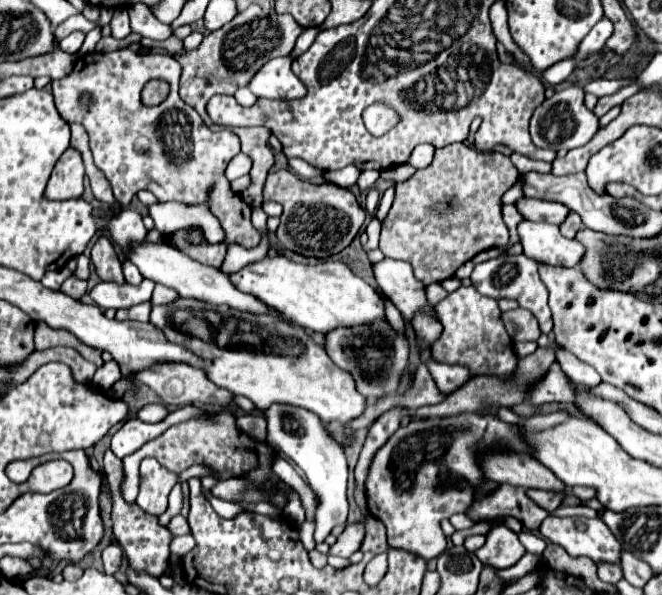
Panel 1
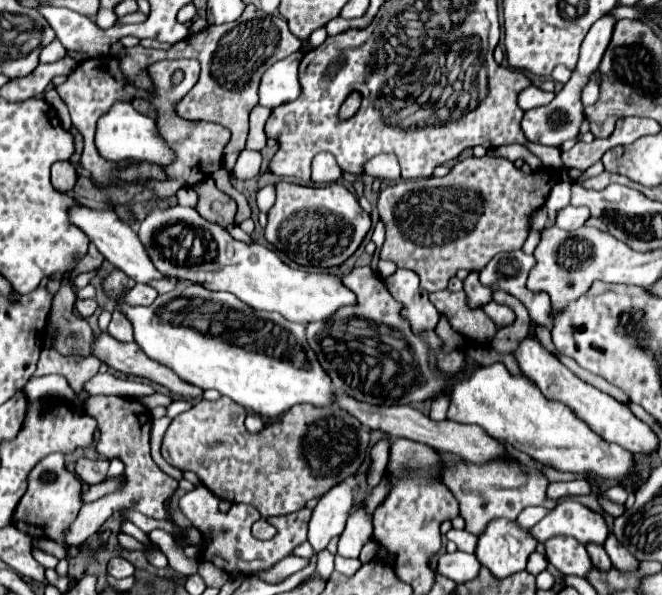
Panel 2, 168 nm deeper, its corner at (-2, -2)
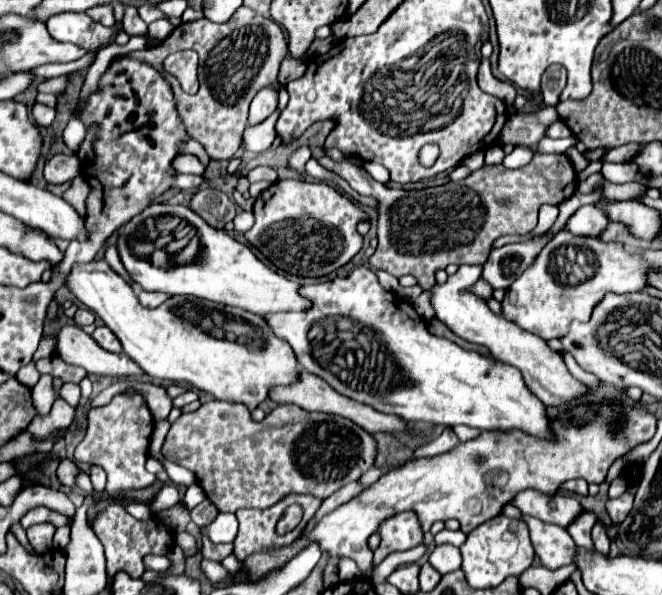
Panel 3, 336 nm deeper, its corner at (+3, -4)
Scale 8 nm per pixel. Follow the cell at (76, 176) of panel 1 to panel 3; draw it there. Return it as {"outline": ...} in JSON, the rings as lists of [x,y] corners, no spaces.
{"outline":[[[53,155],[45,167],[43,175],[47,183],[67,183],[79,175],[81,159],[77,155]]]}

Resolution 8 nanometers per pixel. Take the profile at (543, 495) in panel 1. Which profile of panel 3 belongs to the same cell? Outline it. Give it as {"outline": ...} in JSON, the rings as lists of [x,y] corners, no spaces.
{"outline":[[[573,479],[561,485],[563,489],[571,491],[571,493],[579,493],[579,495],[587,495],[587,481],[585,479]]]}

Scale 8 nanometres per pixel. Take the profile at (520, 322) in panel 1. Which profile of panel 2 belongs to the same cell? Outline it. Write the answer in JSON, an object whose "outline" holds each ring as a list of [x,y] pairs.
{"outline":[[[490,301],[488,305],[484,305],[484,313],[496,323],[496,327],[508,327],[516,321],[516,315],[510,307],[506,305],[498,305],[494,301]]]}

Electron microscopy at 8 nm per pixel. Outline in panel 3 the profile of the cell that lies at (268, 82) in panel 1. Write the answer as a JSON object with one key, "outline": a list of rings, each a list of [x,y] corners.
{"outline":[[[269,87],[261,89],[255,99],[251,101],[251,109],[249,109],[249,125],[259,125],[261,121],[265,121],[277,107],[277,93],[271,91]]]}

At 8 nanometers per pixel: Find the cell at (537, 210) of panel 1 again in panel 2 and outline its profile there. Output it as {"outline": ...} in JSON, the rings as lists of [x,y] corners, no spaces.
{"outline":[[[564,207],[558,211],[556,219],[554,219],[554,225],[560,227],[560,229],[566,229],[566,231],[576,231],[578,227],[584,225],[584,221],[590,217],[590,211],[586,207]]]}

